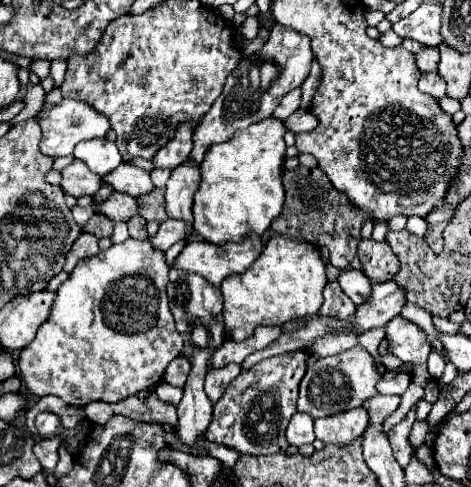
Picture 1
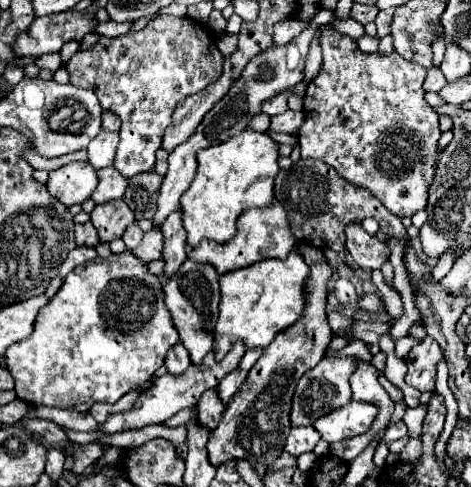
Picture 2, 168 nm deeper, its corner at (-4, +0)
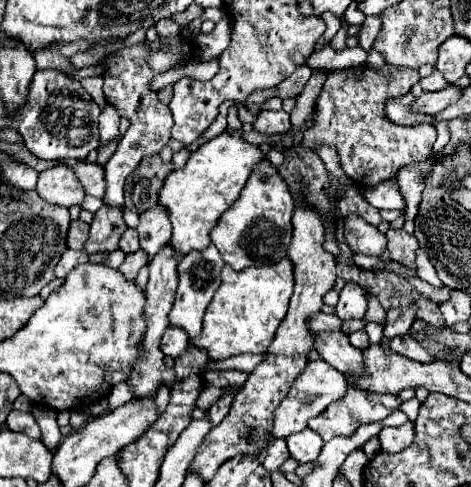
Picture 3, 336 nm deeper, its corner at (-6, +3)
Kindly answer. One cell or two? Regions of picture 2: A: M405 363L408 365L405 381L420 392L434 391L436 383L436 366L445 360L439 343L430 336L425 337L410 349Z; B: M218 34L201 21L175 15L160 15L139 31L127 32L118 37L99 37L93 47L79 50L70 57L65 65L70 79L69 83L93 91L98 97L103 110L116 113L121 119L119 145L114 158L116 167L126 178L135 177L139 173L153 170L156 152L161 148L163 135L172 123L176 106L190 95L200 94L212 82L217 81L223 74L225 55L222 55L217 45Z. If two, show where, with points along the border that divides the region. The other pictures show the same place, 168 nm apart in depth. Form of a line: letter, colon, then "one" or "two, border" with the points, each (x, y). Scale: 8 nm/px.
A: one
B: one

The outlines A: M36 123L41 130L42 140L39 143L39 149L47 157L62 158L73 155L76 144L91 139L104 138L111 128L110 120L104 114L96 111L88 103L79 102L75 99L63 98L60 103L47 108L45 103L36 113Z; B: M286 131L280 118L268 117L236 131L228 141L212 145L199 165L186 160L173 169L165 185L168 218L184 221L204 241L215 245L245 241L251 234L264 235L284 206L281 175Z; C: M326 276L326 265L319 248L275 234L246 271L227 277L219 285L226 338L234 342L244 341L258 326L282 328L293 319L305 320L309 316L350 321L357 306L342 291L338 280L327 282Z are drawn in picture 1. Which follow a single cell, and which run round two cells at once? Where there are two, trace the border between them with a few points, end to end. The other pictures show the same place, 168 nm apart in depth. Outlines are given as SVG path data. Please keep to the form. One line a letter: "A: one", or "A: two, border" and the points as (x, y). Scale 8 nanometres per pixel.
A: one
B: two, border (199, 165), (200, 180), (192, 195), (192, 220), (189, 225)
C: two, border (326, 281), (323, 286), (322, 304), (316, 312), (318, 315)

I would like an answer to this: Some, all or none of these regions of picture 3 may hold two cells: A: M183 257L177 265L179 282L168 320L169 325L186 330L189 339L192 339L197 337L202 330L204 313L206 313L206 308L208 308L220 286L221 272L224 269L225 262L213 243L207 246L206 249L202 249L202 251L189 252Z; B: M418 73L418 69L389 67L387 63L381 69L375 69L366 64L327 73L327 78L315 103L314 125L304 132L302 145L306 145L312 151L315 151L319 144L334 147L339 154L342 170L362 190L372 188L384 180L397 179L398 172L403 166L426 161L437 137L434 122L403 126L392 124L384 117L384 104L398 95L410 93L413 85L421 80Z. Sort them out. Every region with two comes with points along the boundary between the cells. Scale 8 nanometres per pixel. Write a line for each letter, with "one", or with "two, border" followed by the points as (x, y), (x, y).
A: one
B: one

